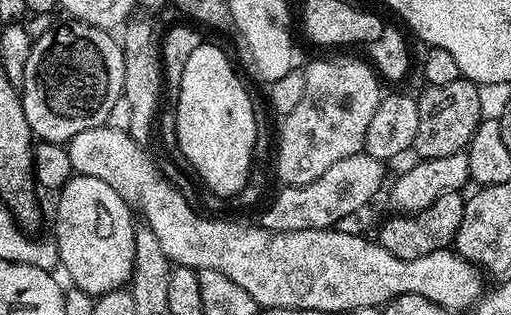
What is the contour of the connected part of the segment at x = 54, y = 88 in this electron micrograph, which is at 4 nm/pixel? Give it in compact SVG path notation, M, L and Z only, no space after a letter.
M74 22L71 25L71 28L60 29L46 49L31 47L30 61L20 85L24 118L28 118L28 126L39 141L51 144L65 145L84 130L103 127L109 121L112 106L124 92L122 79L126 55L122 53L121 43L115 37L113 40L109 31L93 28L90 24Z

